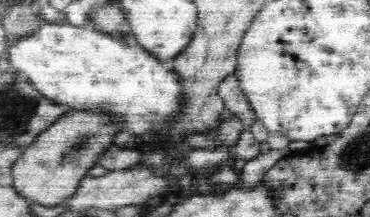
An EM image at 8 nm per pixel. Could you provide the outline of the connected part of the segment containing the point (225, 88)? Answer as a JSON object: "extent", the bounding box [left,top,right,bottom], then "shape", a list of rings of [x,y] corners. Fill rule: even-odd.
{"extent":[218,74,257,129],"shape":[[[235,74],[228,75],[220,81],[218,95],[222,98],[227,113],[236,116],[242,126],[249,129],[257,121],[257,116],[239,85]]]}

